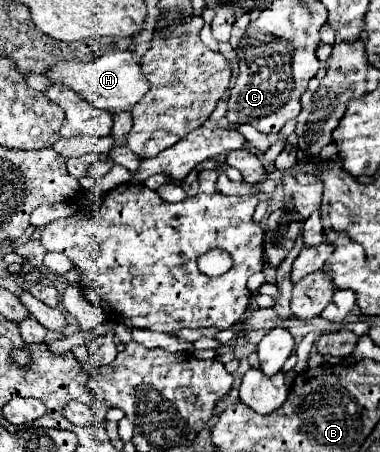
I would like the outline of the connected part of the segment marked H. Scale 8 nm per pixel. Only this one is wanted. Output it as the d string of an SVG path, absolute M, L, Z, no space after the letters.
M110 50L104 56L100 56L98 60L88 62L88 64L62 62L56 68L52 68L46 76L64 86L72 86L72 90L76 90L84 100L88 100L94 106L108 110L112 114L132 110L132 106L136 106L144 98L144 94L150 90L150 84L148 84L144 72L140 70L140 64L134 60L132 52L128 52L128 50L126 52Z

